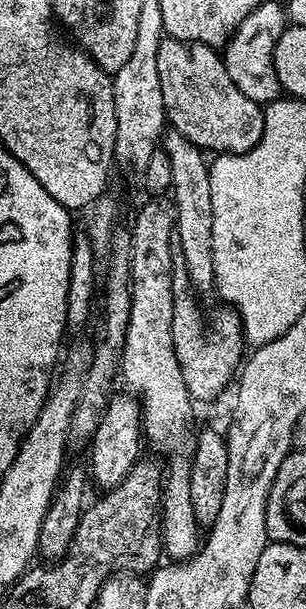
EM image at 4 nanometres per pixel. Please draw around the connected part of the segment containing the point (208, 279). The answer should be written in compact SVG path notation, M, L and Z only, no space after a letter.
M175 130L165 131L162 147L166 158L170 158L172 187L170 199L176 205L175 243L182 250L186 274L197 293L212 292L216 287L214 274L214 218L210 206L210 160L190 138Z

